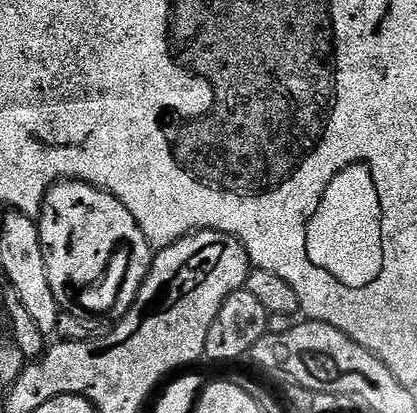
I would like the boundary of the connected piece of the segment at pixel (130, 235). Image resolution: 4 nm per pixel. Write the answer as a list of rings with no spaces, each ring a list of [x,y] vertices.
[[[70,179],[49,189],[38,222],[46,273],[57,305],[89,317],[104,317],[100,315],[107,311],[123,317],[132,308],[154,258],[130,209],[103,187]]]

